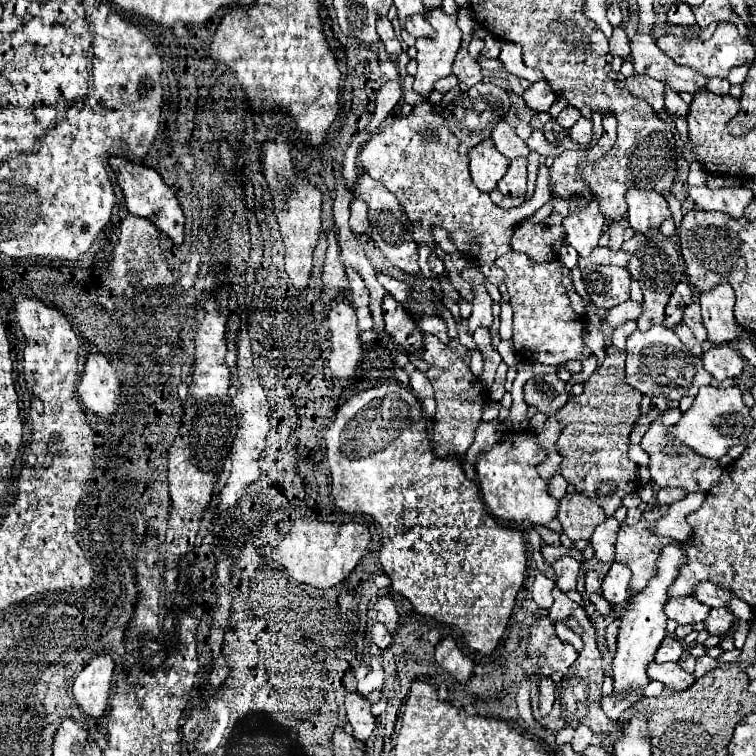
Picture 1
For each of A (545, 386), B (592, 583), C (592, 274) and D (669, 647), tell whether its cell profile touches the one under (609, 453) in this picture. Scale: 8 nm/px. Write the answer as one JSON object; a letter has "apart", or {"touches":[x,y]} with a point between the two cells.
{"A":{"touches":[564,405]},"B":"apart","C":"apart","D":"apart"}

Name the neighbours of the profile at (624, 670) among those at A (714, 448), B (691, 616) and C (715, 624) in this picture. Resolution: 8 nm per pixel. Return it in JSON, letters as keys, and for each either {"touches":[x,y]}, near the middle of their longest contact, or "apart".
{"A":"apart","B":{"touches":[663,608]},"C":"apart"}

